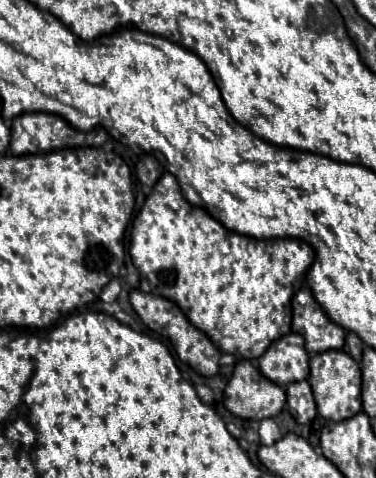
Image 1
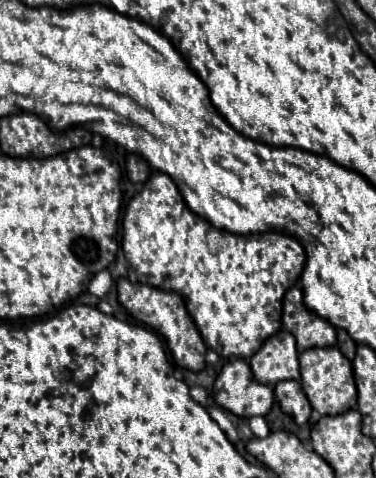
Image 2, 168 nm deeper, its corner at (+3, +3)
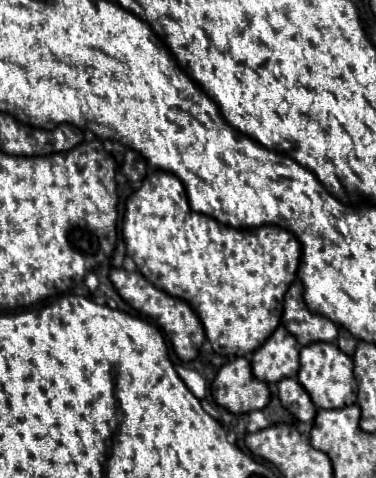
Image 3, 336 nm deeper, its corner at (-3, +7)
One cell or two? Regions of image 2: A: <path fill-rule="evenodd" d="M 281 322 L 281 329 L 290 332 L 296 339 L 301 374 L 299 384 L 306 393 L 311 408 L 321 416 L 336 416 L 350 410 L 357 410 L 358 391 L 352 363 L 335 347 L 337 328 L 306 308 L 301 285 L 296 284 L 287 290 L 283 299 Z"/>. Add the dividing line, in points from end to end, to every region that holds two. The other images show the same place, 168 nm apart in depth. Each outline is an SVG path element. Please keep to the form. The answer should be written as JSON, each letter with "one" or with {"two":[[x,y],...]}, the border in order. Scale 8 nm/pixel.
{"A":{"two":[[334,346],[315,346],[299,352]]}}

